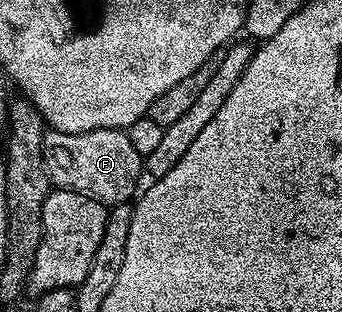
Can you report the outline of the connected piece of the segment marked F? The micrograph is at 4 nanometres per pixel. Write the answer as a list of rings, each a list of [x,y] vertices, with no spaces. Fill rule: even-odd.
[[[48,128],[43,135],[43,162],[52,186],[77,191],[89,199],[100,201],[104,207],[122,205],[136,196],[140,188],[139,173],[141,177],[145,165],[144,158],[139,156],[133,143],[129,143],[122,129],[62,133]]]

